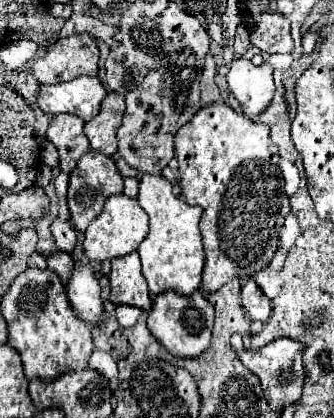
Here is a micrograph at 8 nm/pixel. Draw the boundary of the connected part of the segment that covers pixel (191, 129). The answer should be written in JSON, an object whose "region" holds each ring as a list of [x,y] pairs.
{"region":[[[209,105],[199,109],[193,119],[175,135],[175,157],[179,161],[179,183],[183,197],[189,205],[203,207],[201,235],[205,247],[205,269],[201,289],[213,293],[221,289],[233,277],[253,277],[265,269],[279,247],[279,231],[287,213],[291,211],[291,197],[297,193],[301,175],[299,169],[287,159],[287,193],[283,189],[283,175],[279,169],[279,157],[269,151],[269,125],[255,123],[243,113],[235,113],[227,105]]]}

